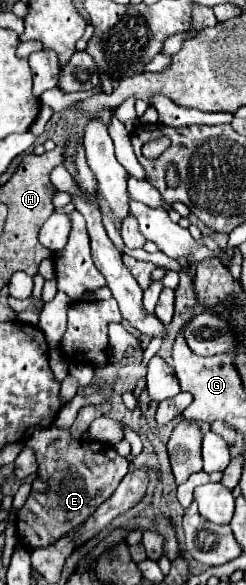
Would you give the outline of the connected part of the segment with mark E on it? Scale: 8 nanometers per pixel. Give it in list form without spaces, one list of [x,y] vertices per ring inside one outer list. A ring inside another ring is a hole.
[[[55,425],[35,431],[25,445],[35,451],[39,477],[47,483],[47,491],[33,489],[27,503],[17,513],[17,537],[27,549],[49,547],[63,535],[77,531],[77,527],[113,495],[121,479],[127,475],[129,461],[121,457],[113,445],[101,441],[77,441],[67,429],[57,429]],[[65,469],[71,469],[73,473],[65,473]]]

